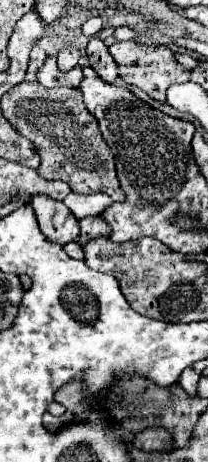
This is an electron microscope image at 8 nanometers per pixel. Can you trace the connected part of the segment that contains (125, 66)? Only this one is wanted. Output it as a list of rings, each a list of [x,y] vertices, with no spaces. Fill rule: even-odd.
[[[124,41],[114,43],[110,49],[110,55],[118,63],[119,76],[128,84],[142,89],[152,99],[166,103],[166,89],[176,83],[190,81],[190,69],[184,69],[176,57],[174,51],[168,45],[154,45],[154,43],[136,43],[136,41]]]

